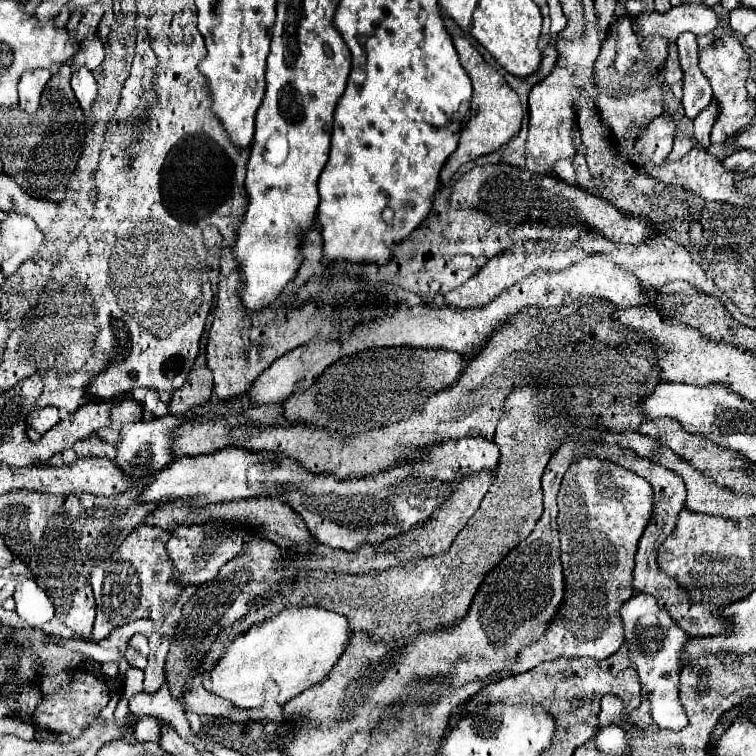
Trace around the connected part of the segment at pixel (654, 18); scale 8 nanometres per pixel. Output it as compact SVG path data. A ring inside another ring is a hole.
M682 4L670 8L666 14L638 14L638 32L642 36L662 36L666 40L676 40L682 32L708 34L716 28L718 16L712 8L704 4Z

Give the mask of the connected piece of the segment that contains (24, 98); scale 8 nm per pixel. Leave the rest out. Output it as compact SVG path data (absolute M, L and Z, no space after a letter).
M38 68L38 70L32 70L32 72L26 72L22 78L20 78L20 84L18 84L18 94L20 94L20 108L26 110L26 112L36 112L38 110L38 104L40 104L40 94L46 86L46 82L50 80L50 70L44 70L44 68Z

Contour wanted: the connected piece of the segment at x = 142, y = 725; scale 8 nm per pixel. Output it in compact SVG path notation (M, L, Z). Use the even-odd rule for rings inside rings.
M144 716L134 726L134 738L138 742L158 742L160 740L160 722L154 716Z

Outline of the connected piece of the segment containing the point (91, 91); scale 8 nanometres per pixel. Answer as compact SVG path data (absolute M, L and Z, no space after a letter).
M84 66L78 68L76 72L72 72L72 90L80 102L80 108L82 110L88 110L96 98L96 82L94 82L94 76L90 70L86 70Z

